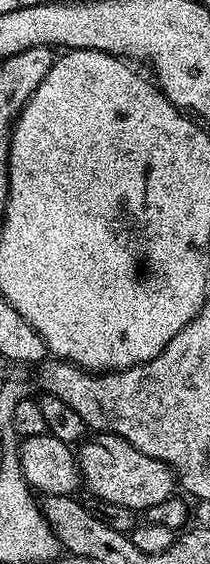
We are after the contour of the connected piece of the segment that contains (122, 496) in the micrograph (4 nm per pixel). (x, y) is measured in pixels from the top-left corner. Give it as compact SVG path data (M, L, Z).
M96 432L87 440L81 441L78 446L78 461L83 485L86 490L88 486L96 500L122 504L122 508L137 512L146 512L154 508L154 504L162 504L162 500L173 497L178 486L176 475L166 463L138 452L134 444L122 440L116 434Z

